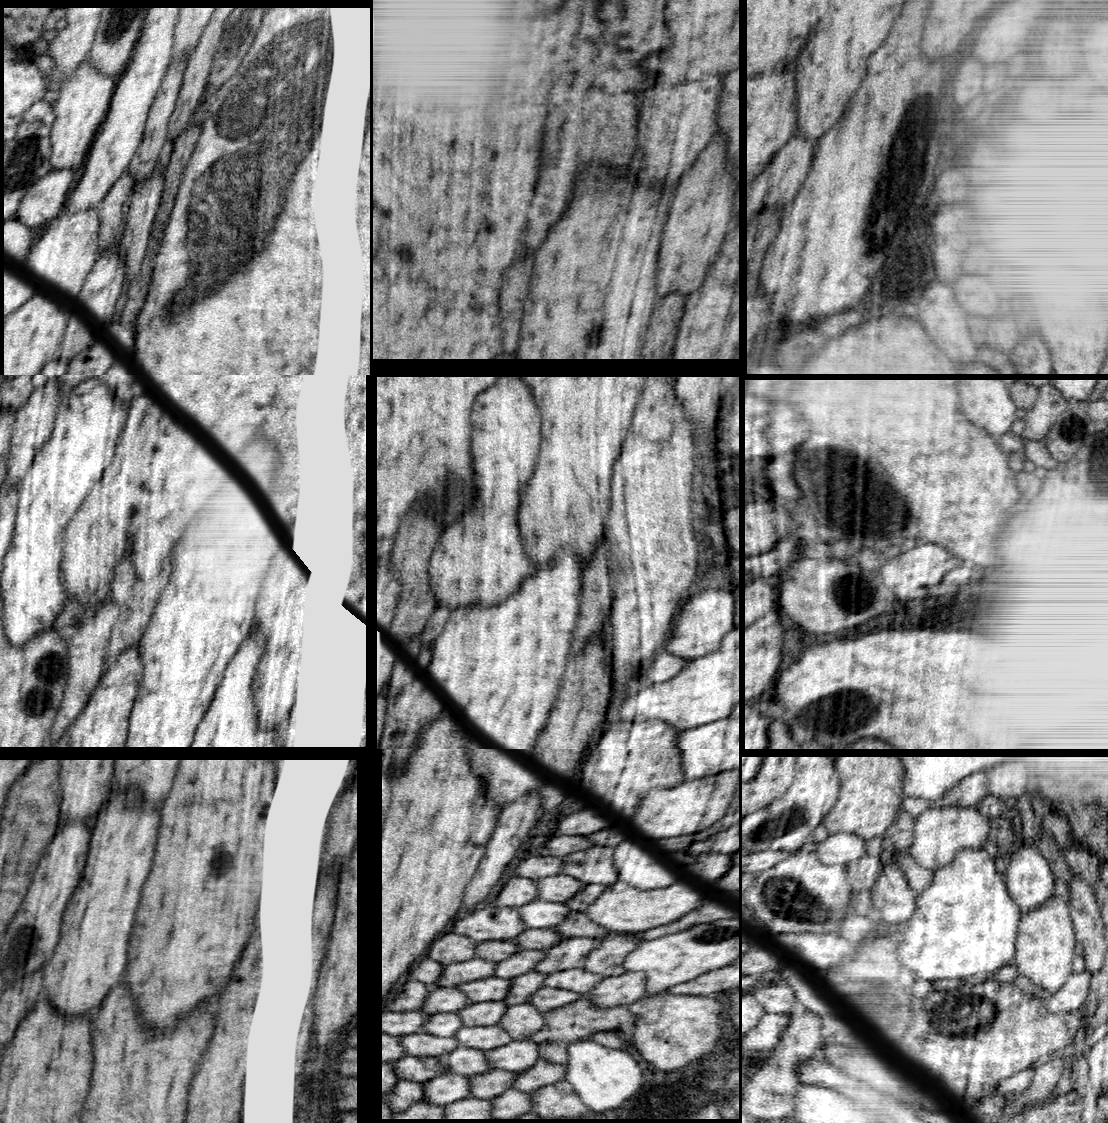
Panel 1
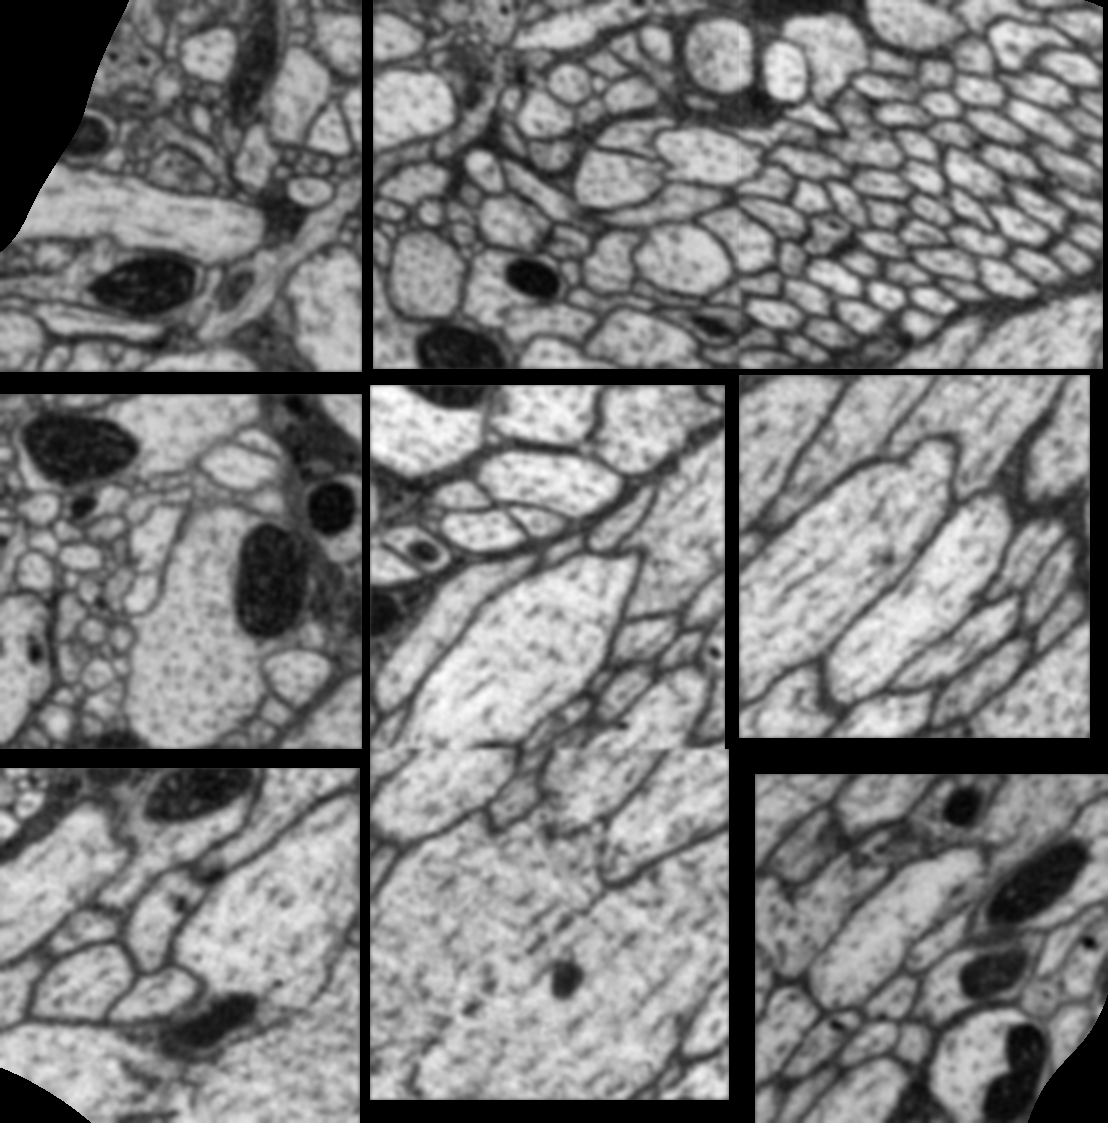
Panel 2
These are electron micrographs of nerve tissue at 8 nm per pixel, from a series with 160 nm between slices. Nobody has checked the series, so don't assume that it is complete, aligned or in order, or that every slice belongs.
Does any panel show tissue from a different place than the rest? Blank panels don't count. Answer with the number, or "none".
none

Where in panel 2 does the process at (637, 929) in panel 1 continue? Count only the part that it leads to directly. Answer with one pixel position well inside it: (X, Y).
(747, 245)

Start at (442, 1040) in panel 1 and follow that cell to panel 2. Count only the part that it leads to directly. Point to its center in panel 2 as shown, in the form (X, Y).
(1015, 224)

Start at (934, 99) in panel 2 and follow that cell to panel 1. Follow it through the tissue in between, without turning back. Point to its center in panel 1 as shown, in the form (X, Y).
(513, 1104)

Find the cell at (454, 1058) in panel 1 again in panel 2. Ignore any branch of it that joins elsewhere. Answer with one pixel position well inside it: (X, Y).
(962, 167)

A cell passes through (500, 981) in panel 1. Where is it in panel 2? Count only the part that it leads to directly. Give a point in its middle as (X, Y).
(917, 231)

